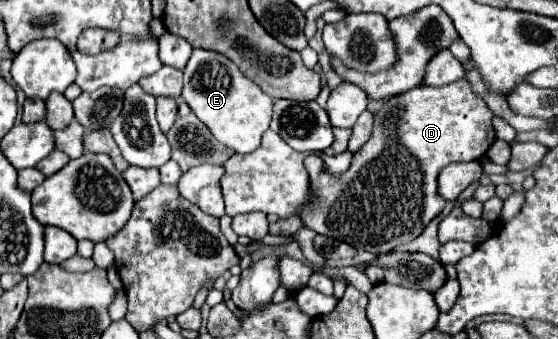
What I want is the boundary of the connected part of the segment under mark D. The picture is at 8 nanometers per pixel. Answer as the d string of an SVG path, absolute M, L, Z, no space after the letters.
M459 79L443 87L419 85L411 91L391 97L375 115L375 127L369 143L365 143L351 161L351 167L343 175L327 175L323 171L323 159L317 155L305 157L305 167L311 179L311 203L299 211L299 219L307 229L313 229L319 235L327 235L339 241L347 241L357 249L369 253L389 253L397 245L413 241L423 227L443 211L445 199L437 191L437 175L443 167L455 161L481 159L495 141L495 131L491 119L495 115L489 107L473 95L469 83Z

